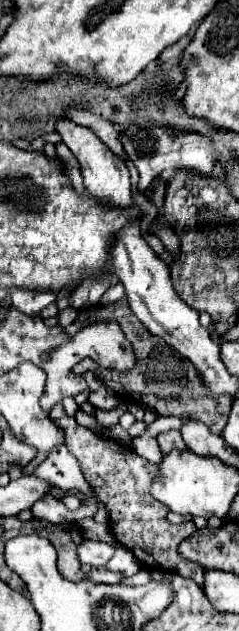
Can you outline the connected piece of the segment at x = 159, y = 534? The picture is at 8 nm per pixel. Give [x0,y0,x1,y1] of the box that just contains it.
[49,404,196,576]

